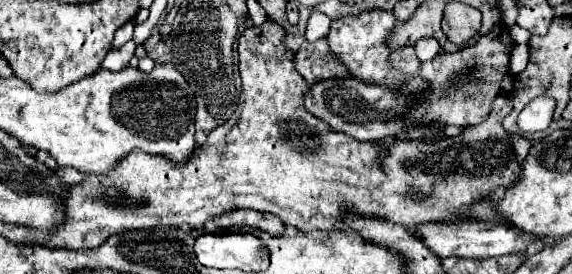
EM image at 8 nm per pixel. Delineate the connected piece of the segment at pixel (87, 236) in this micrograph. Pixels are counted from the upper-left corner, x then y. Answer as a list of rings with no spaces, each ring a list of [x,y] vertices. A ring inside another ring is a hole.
[[[265,22],[263,26],[251,26],[247,28],[241,36],[238,38],[238,70],[242,81],[242,103],[239,103],[238,109],[235,111],[230,120],[215,128],[211,134],[209,134],[209,140],[205,146],[197,148],[197,152],[193,152],[193,156],[189,156],[189,164],[173,164],[173,160],[161,160],[161,156],[149,156],[149,154],[141,154],[141,152],[131,152],[129,156],[125,156],[125,160],[121,160],[121,164],[117,164],[117,168],[113,168],[113,172],[107,172],[105,176],[101,174],[89,174],[83,182],[79,184],[71,184],[67,188],[67,198],[65,198],[65,220],[61,224],[57,224],[57,230],[49,232],[49,238],[45,242],[37,242],[37,240],[25,240],[23,244],[43,244],[43,246],[49,246],[49,248],[97,248],[101,246],[109,236],[113,234],[119,234],[119,232],[127,232],[127,230],[145,230],[145,228],[153,228],[153,226],[183,226],[187,224],[189,228],[201,228],[205,224],[207,218],[215,218],[223,212],[229,212],[229,210],[235,210],[235,208],[251,208],[251,210],[259,210],[259,212],[269,212],[269,214],[275,214],[279,216],[285,224],[289,226],[295,226],[297,230],[301,232],[311,232],[311,230],[333,230],[333,224],[335,220],[339,220],[341,216],[341,208],[349,206],[361,214],[367,214],[367,216],[383,216],[391,222],[397,222],[405,228],[413,228],[415,224],[421,224],[421,222],[443,222],[447,216],[457,216],[461,208],[467,208],[469,204],[481,200],[481,198],[487,198],[491,194],[493,188],[497,188],[499,184],[503,186],[509,186],[517,180],[521,168],[519,168],[519,162],[515,160],[513,156],[513,148],[507,140],[507,132],[503,130],[501,126],[501,120],[511,112],[511,100],[503,94],[499,94],[493,102],[493,108],[491,108],[491,114],[485,122],[477,124],[477,126],[469,126],[465,128],[463,134],[459,136],[453,136],[453,138],[443,138],[435,144],[421,144],[421,142],[405,142],[405,140],[395,140],[393,144],[389,144],[389,154],[387,158],[383,160],[383,164],[379,162],[379,152],[377,152],[377,144],[375,142],[357,142],[353,140],[351,136],[345,136],[345,134],[339,134],[339,132],[333,132],[323,120],[311,116],[305,106],[303,106],[303,92],[309,88],[309,84],[305,84],[305,78],[293,68],[293,52],[285,50],[283,44],[281,44],[281,36],[285,34],[285,30],[277,24],[271,24],[271,22]],[[423,192],[423,200],[419,200],[415,194]]]

